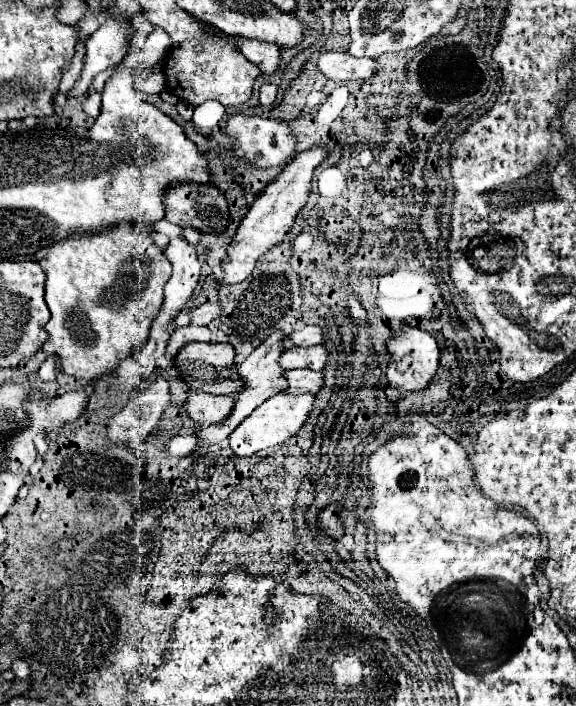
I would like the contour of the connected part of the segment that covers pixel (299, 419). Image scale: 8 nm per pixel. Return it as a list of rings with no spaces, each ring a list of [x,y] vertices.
[[[280,392],[272,398],[268,398],[248,418],[244,418],[244,422],[230,434],[230,448],[232,448],[234,456],[246,458],[246,456],[252,456],[258,450],[282,444],[286,438],[294,436],[300,430],[300,426],[306,422],[306,418],[312,410],[312,402],[314,402],[312,394],[288,396],[288,394]]]

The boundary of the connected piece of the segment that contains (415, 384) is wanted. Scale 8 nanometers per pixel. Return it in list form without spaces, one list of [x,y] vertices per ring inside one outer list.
[[[404,326],[400,336],[394,334],[394,336],[388,338],[386,350],[388,350],[388,356],[390,356],[390,364],[388,364],[388,370],[386,370],[388,386],[384,388],[384,392],[386,392],[388,400],[392,400],[392,402],[396,402],[404,390],[426,388],[426,384],[436,374],[438,360],[440,360],[440,348],[438,348],[436,340],[428,332],[422,332],[420,328]]]

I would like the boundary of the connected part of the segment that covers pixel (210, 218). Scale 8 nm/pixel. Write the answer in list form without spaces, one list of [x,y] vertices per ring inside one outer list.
[[[180,182],[164,194],[164,208],[166,220],[198,232],[224,232],[228,222],[226,198],[212,184]]]

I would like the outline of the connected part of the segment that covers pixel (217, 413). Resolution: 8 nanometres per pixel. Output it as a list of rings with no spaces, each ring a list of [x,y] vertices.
[[[188,392],[188,398],[184,402],[184,412],[188,418],[192,418],[194,422],[220,422],[222,418],[228,416],[228,412],[232,410],[232,402],[234,402],[234,394],[226,394],[226,396],[212,396],[212,394],[204,394],[204,392]]]

